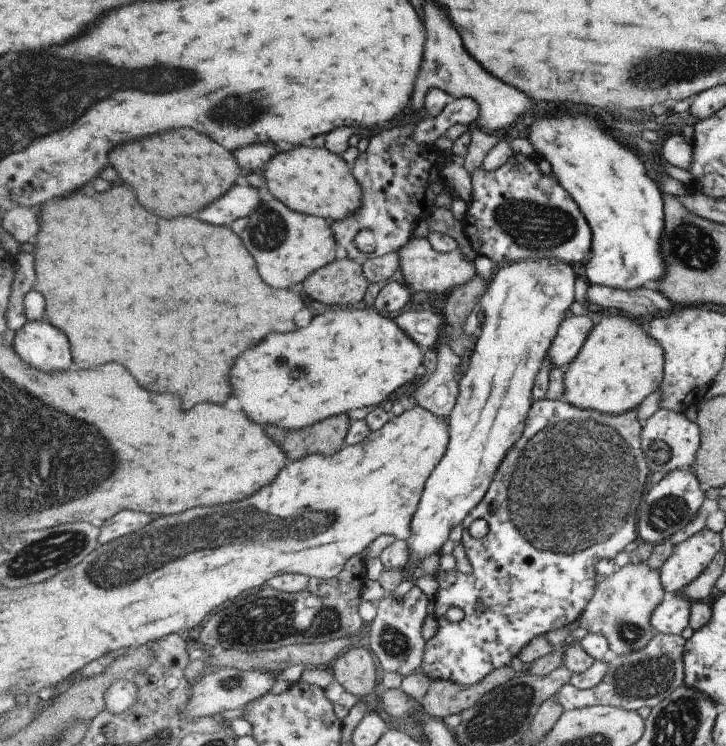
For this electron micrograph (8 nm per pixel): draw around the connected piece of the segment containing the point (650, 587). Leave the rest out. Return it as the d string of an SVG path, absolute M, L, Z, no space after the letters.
M646 561L637 564L628 562L621 568L615 567L612 574L600 578L596 587L597 592L589 601L584 615L580 618L579 627L587 630L588 633L603 634L609 641L611 655L617 656L619 659L621 656L625 657L627 654L631 654L631 652L643 650L657 634L653 630L653 626L651 626L651 616L653 616L655 609L664 601L663 596L665 596L666 591L663 588L660 570L649 568Z

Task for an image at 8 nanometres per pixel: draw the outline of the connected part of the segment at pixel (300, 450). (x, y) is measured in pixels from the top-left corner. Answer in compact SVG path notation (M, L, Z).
M347 413L332 416L323 422L317 423L315 433L289 432L279 426L265 426L269 436L277 440L285 448L285 456L293 462L304 459L309 455L322 454L337 456L347 446L347 435L353 421Z

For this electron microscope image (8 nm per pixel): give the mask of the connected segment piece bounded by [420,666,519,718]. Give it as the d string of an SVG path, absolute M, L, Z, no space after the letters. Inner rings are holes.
M515 667L499 668L493 670L485 680L475 686L465 686L448 680L434 680L420 701L433 716L444 718L451 714L461 715L462 712L471 710L485 694L495 690L497 686L507 684L518 674L515 672Z

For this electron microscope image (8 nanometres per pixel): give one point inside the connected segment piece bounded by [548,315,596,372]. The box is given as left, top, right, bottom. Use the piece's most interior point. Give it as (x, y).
(574, 332)

